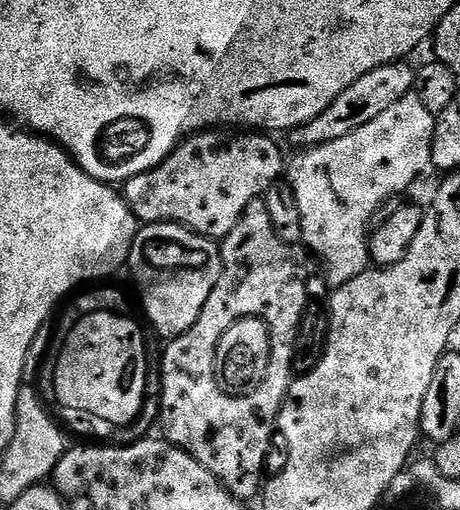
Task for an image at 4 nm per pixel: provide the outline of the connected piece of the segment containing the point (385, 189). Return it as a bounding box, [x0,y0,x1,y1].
[286,92,437,287]

